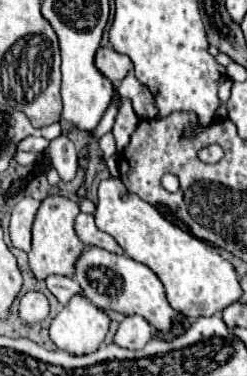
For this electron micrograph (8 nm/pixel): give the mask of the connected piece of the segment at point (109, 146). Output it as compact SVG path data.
M112 132L105 134L98 142L100 148L104 153L105 159L118 154L116 150L115 139Z

